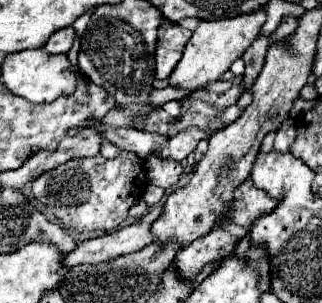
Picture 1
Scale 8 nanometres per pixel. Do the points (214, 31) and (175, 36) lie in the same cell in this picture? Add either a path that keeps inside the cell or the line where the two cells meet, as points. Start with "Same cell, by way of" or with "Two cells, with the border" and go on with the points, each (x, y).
Two cells, with the border (167, 82), (170, 74), (172, 74), (178, 62), (182, 59), (184, 48), (192, 37), (193, 31)

